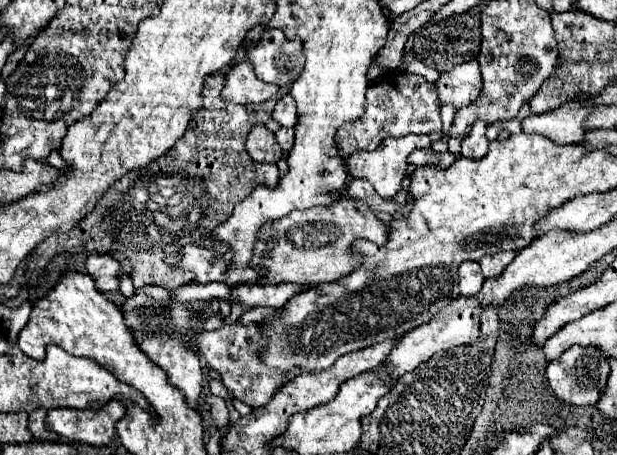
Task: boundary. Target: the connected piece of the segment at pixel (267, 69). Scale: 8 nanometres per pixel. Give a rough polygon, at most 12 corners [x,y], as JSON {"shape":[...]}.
{"shape":[[265,27],[247,45],[255,75],[289,87],[303,69],[299,39]]}

